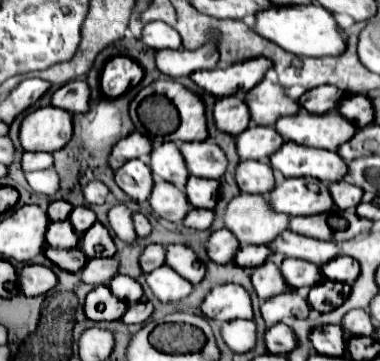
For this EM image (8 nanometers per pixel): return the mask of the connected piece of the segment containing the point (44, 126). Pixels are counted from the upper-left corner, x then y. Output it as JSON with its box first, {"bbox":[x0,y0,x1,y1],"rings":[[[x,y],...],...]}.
{"bbox":[20,107,72,151],"rings":[[[40,107],[30,111],[20,123],[20,143],[24,151],[56,151],[72,137],[72,117],[64,109]]]}

